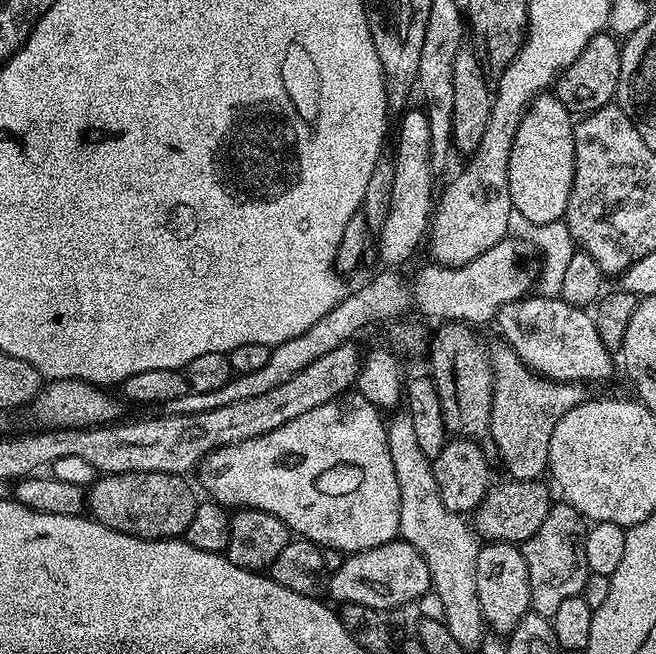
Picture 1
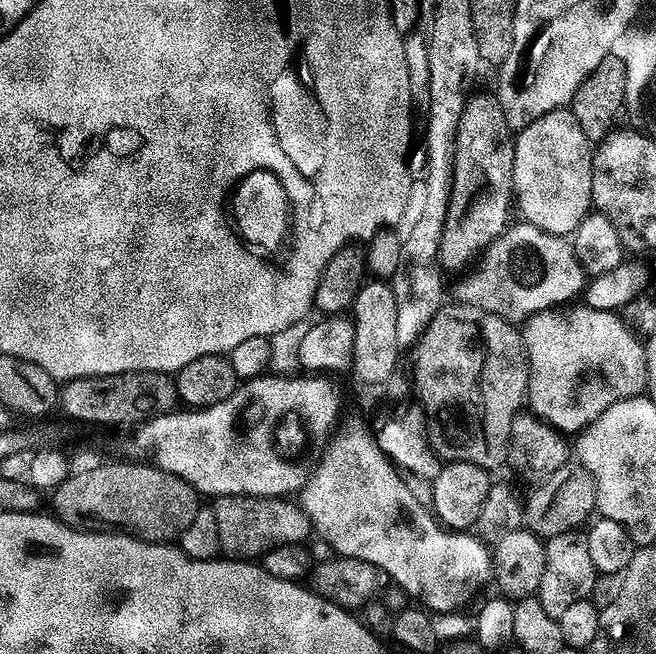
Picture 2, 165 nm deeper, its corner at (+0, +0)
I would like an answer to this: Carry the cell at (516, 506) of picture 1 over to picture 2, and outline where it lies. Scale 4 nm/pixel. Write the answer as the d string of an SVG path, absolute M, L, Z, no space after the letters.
M565 462L558 466L558 470L554 470L554 474L539 481L533 488L536 489L523 501L523 523L535 536L547 538L554 534L577 531L587 525L596 512L594 478L590 470L586 470L586 466L579 462Z

